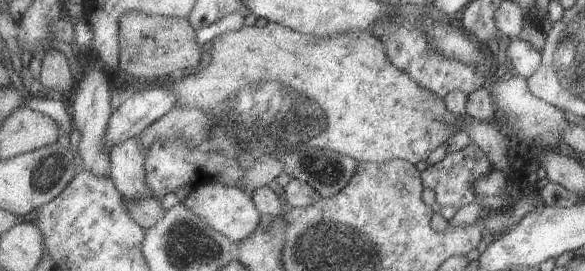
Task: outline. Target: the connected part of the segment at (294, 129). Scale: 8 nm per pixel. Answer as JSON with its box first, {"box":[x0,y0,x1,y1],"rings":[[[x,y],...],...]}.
{"box":[121,22,516,177],"rings":[[[269,22],[264,27],[244,25],[237,31],[228,30],[214,36],[210,44],[210,50],[204,54],[209,57],[210,62],[204,69],[200,66],[189,71],[178,69],[175,74],[170,75],[173,80],[154,86],[144,87],[139,80],[135,80],[131,87],[121,88],[124,96],[146,89],[166,88],[176,94],[176,107],[210,112],[212,128],[209,141],[203,147],[208,145],[212,152],[223,152],[219,148],[228,146],[226,140],[230,140],[230,144],[234,144],[234,150],[239,153],[250,152],[255,159],[264,155],[279,157],[286,152],[317,148],[351,156],[358,162],[380,164],[398,158],[415,165],[421,159],[427,159],[433,150],[442,146],[457,132],[464,130],[468,132],[471,144],[476,144],[486,152],[494,169],[508,174],[510,168],[511,177],[514,177],[516,169],[510,165],[508,158],[507,132],[467,114],[452,114],[446,108],[443,98],[422,88],[418,82],[412,80],[408,72],[398,70],[390,62],[384,44],[368,30],[356,30],[354,34],[336,32],[320,38]]]}

